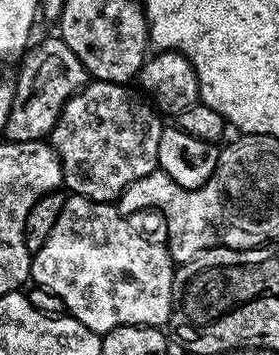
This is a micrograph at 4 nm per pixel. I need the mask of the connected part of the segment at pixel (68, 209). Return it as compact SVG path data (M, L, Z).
M67 196L64 211L60 211L60 219L56 219L56 227L52 227L52 235L48 235L44 247L40 247L40 251L33 254L32 260L30 261L30 281L35 286L52 291L52 295L56 295L64 302L66 305L66 313L69 316L76 318L80 323L84 323L84 327L88 327L92 332L99 335L104 335L121 325L165 326L165 321L167 324L171 320L176 308L176 269L172 264L172 258L167 246L165 244L157 245L156 242L149 241L144 234L137 233L126 221L129 220L123 214L119 213L113 204L92 201L87 197Z

